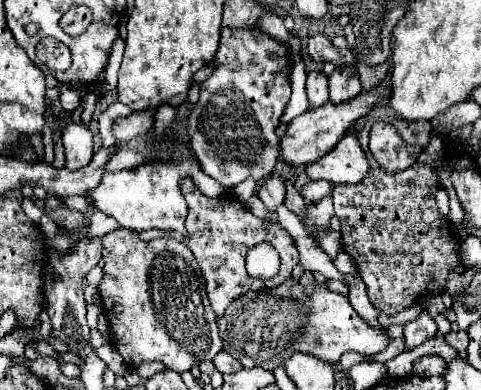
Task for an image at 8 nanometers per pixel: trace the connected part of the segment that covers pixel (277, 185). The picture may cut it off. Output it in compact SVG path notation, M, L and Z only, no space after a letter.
M268 175L258 189L258 197L270 211L276 211L276 207L284 203L284 193L286 193L286 185L280 175Z

